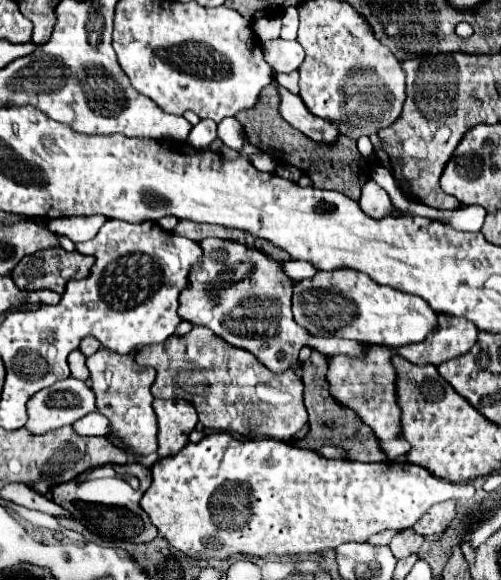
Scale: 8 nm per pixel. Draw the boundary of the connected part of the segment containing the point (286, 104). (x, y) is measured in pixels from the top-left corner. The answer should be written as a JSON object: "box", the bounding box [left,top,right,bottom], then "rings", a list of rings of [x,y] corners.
{"box":[277,85,339,143],"rings":[[[277,85],[279,93],[281,93],[281,115],[285,117],[285,121],[289,121],[289,125],[293,125],[297,131],[301,131],[303,135],[307,135],[313,141],[323,141],[323,143],[333,143],[339,139],[339,131],[337,125],[331,125],[329,121],[323,121],[319,117],[315,117],[305,103],[301,101],[299,95],[289,93],[287,89],[281,89]]]}

